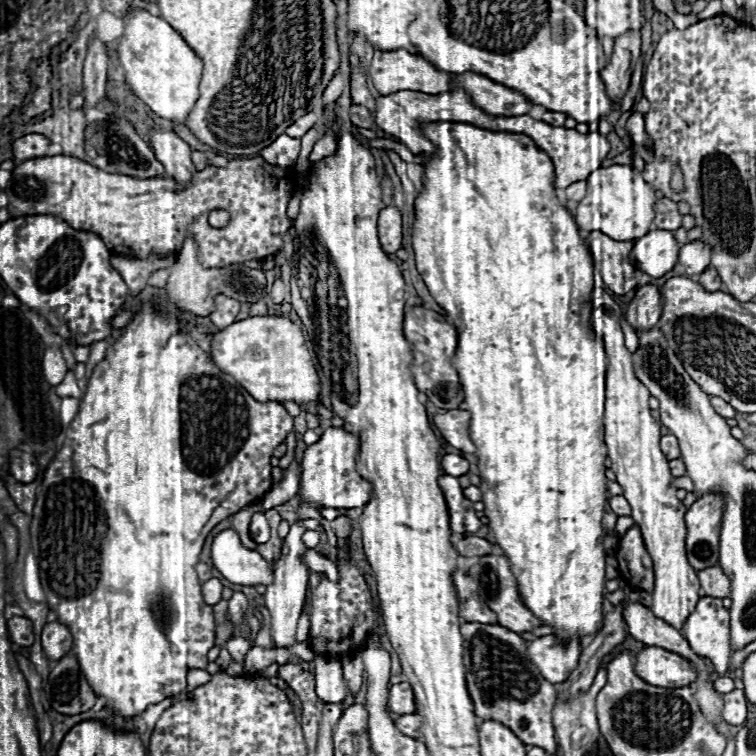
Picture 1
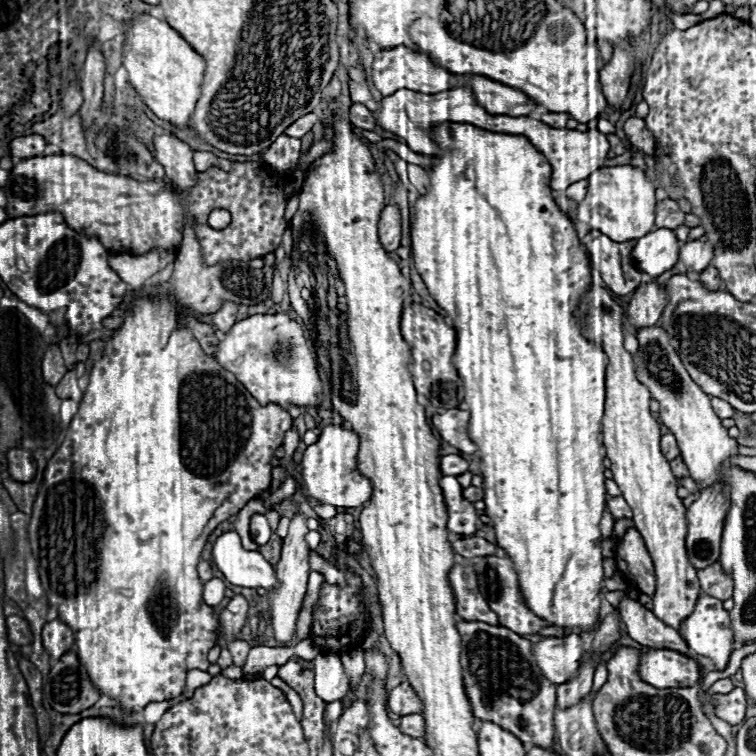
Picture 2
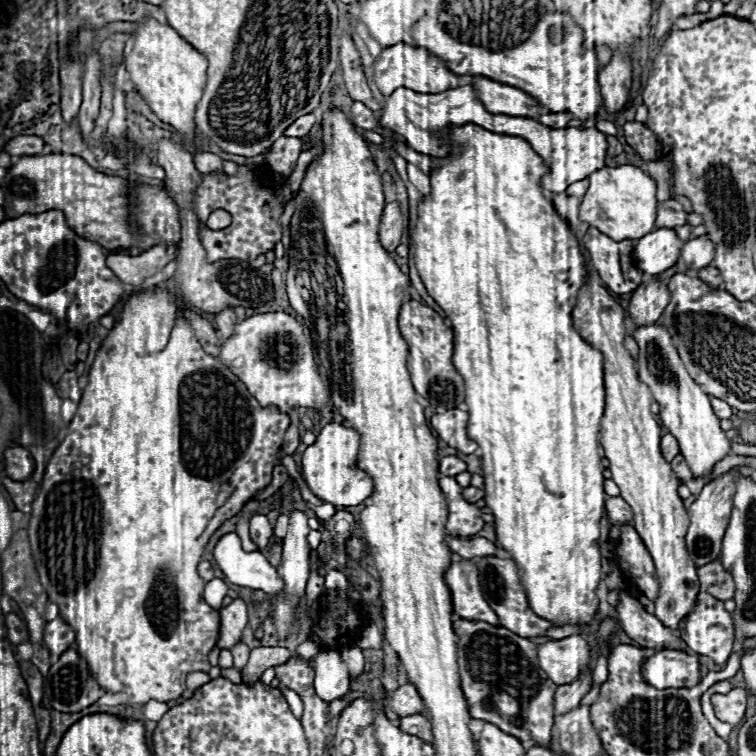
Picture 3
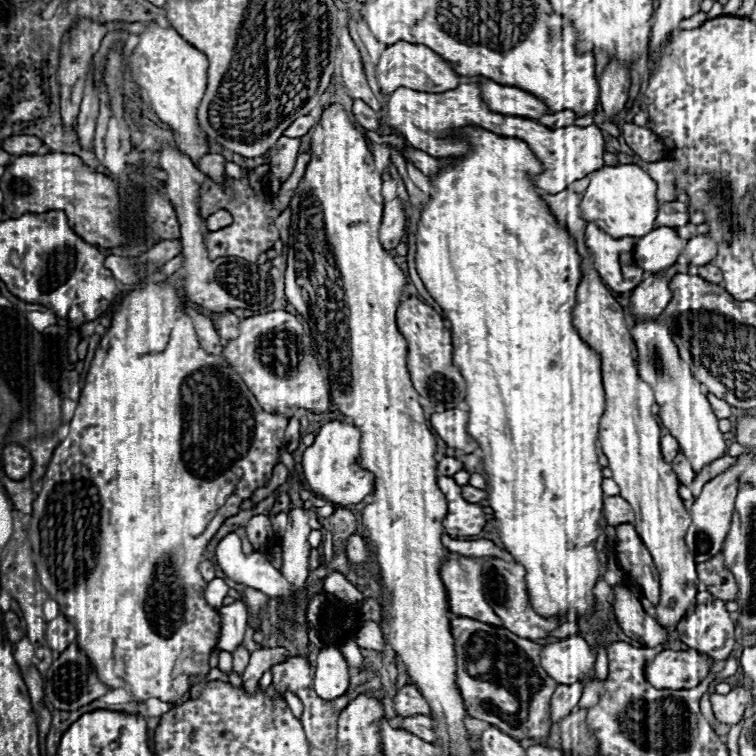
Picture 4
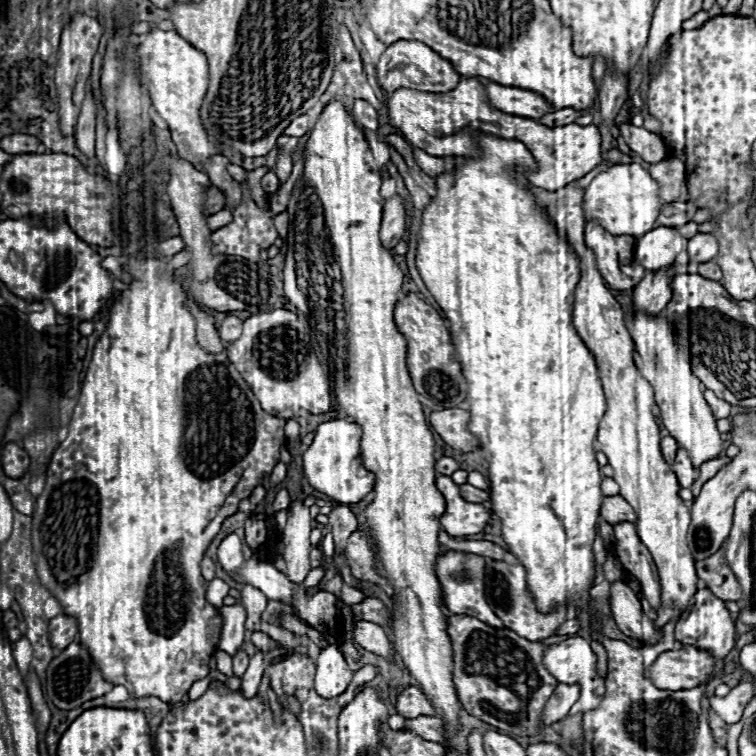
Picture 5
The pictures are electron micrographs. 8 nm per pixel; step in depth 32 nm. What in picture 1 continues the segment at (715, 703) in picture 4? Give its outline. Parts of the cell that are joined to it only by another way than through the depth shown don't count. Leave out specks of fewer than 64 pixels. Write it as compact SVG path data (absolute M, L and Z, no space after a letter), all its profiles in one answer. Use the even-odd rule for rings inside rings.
M734 690L730 694L724 694L724 708L722 718L730 726L742 726L746 722L746 696L742 690Z

